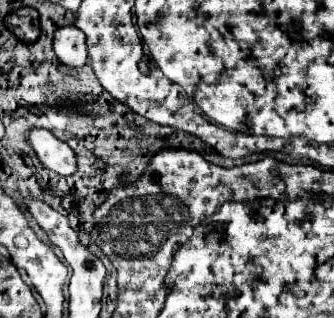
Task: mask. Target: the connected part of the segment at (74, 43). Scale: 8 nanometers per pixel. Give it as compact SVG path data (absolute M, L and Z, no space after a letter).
M77 26L57 28L53 36L53 50L57 58L69 68L81 68L87 62L85 34Z

